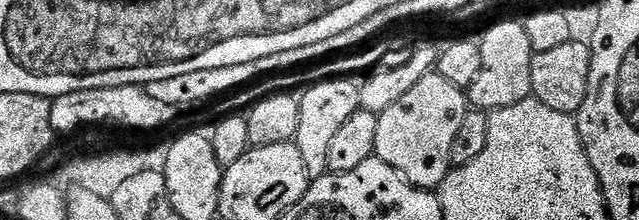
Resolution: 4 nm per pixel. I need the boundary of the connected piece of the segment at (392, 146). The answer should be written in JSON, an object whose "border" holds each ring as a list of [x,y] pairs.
{"border":[[[438,71],[427,73],[393,107],[379,114],[375,156],[397,170],[410,185],[419,189],[438,190],[453,166],[453,139],[461,131],[461,123],[469,112],[466,92],[459,89]]]}

